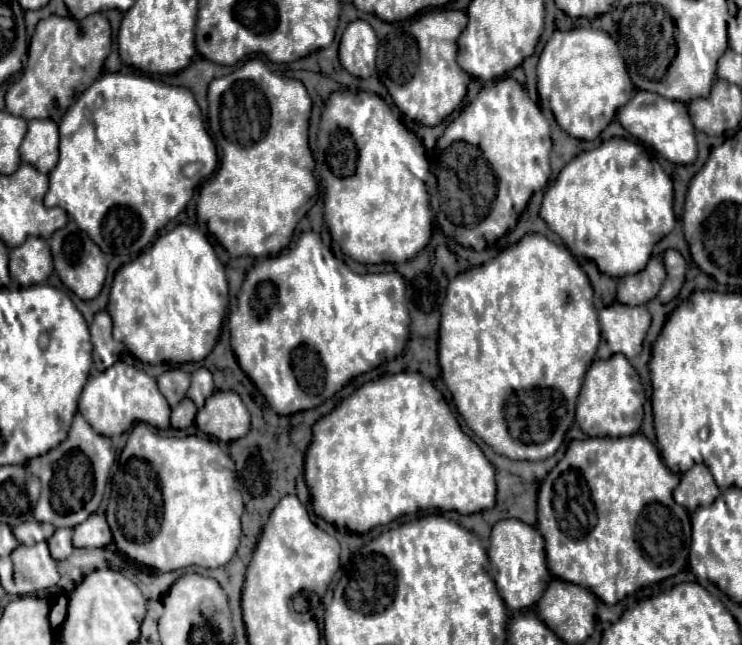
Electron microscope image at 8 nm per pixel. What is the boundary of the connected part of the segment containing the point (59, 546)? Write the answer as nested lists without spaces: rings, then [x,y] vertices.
[[[57,528],[55,534],[47,540],[49,550],[51,550],[51,556],[53,556],[55,560],[65,560],[65,558],[73,552],[71,534],[73,534],[71,528]]]

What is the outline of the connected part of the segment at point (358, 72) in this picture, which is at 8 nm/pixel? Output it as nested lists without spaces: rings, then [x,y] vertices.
[[[363,20],[351,22],[345,28],[339,44],[341,66],[353,76],[367,78],[375,70],[375,56],[377,56],[375,30]]]

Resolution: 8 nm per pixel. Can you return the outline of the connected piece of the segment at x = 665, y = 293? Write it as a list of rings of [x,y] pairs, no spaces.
[[[667,250],[663,256],[663,264],[667,270],[667,278],[665,284],[661,288],[661,292],[657,294],[657,298],[661,302],[669,302],[683,286],[685,282],[685,260],[677,250]]]

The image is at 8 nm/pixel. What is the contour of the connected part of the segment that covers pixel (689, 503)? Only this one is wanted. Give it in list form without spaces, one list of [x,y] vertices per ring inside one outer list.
[[[695,464],[689,472],[681,474],[681,482],[673,492],[673,498],[677,504],[681,504],[689,512],[693,512],[699,506],[711,506],[719,494],[721,492],[719,492],[711,472],[707,470],[707,466]]]

